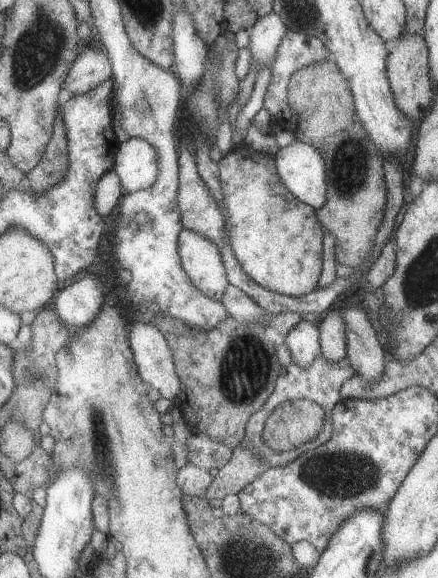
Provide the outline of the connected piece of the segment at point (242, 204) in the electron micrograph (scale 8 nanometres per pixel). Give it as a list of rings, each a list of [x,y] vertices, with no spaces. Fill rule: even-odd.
[[[239,143],[221,156],[217,169],[223,197],[221,205],[227,217],[224,220],[224,228],[227,229],[228,244],[245,275],[257,285],[281,295],[299,297],[313,291],[322,270],[324,229],[317,219],[315,210],[299,201],[283,185],[275,169],[274,155],[255,153],[255,149]]]

